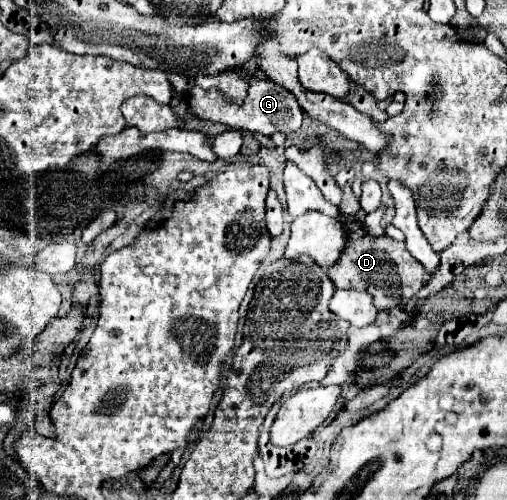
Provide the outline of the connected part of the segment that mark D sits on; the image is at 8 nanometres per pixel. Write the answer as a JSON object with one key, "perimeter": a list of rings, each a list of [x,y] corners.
{"perimeter":[[[346,216],[346,246],[336,260],[336,264],[328,270],[328,278],[332,280],[334,288],[354,288],[372,294],[374,306],[378,310],[390,310],[408,302],[422,286],[424,286],[424,266],[406,250],[404,242],[398,242],[388,236],[370,236],[364,230],[364,224],[358,222],[354,216]]]}

